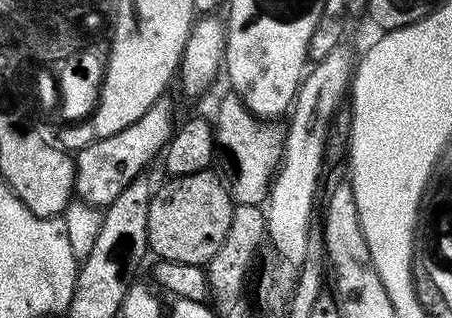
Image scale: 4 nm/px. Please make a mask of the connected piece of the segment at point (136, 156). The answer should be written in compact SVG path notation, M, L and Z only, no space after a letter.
M163 99L156 100L138 122L126 126L126 130L118 130L118 134L110 134L110 138L94 141L90 146L79 149L75 153L76 161L76 190L75 195L81 201L91 204L93 208L101 210L107 208L134 178L138 178L145 171L144 167L152 159L163 153L167 143L172 138L174 123L172 124L172 108L164 104Z

